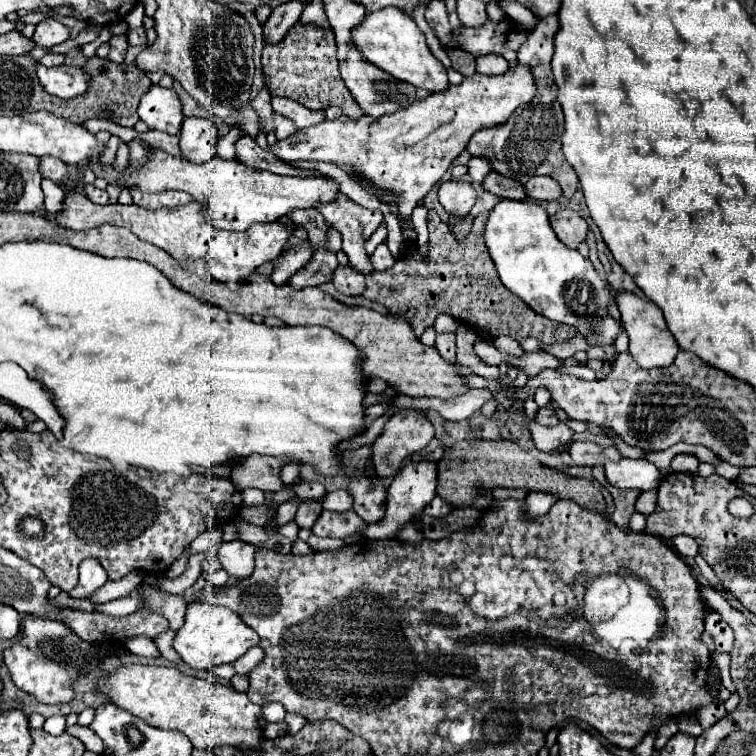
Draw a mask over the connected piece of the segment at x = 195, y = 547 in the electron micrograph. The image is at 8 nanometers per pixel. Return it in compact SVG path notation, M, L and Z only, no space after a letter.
M211 529L211 531L199 535L199 537L189 545L189 555L211 551L211 549L215 549L219 543L221 543L221 531L219 531L219 529Z

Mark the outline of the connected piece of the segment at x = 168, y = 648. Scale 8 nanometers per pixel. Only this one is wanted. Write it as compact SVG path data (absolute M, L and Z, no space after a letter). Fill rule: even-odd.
M167 629L167 631L163 631L163 633L159 633L157 637L153 637L153 643L157 645L157 649L159 649L159 653L165 657L165 659L169 659L169 661L175 661L175 663L179 663L179 657L177 657L177 653L175 653L175 649L173 649L173 645L171 645L171 641L173 641L173 637L175 637L175 631L171 631L171 629Z

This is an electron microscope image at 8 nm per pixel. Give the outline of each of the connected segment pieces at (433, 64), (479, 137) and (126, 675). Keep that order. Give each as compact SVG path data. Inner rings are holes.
M395 7L369 13L363 23L353 31L353 39L367 61L371 61L373 65L377 65L399 81L411 83L417 89L427 89L429 93L439 93L449 87L447 69L441 65L441 61L433 57L423 31L407 13Z
M537 79L537 97L531 103L517 107L509 121L501 127L477 131L471 137L467 151L473 157L485 157L491 163L493 171L503 173L505 177L515 179L521 185L533 175L549 175L561 185L563 197L571 199L577 191L577 175L561 151L561 135L563 111L557 101L557 85L553 83L553 79Z
M123 665L101 677L97 691L107 695L113 705L119 705L123 711L129 711L153 727L181 731L189 737L195 749L211 749L217 745L243 745L247 749L257 749L263 741L261 729L265 721L257 721L257 711L261 711L261 707L251 703L247 693L199 677L187 677L177 669Z

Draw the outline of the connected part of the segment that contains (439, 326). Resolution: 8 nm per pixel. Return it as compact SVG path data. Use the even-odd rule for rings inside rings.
M439 315L439 317L435 319L435 323L433 323L433 329L435 329L437 333L457 331L457 327L459 327L459 321L457 321L457 319L451 319L451 317L447 317L447 315Z

